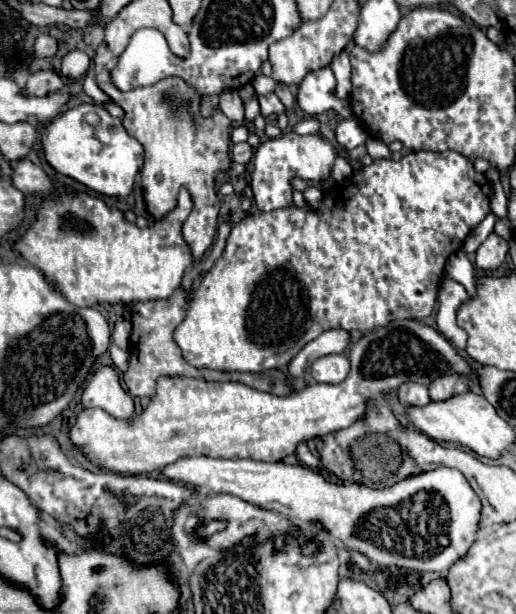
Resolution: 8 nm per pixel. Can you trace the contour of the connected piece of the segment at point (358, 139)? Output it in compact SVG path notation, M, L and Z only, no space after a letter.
M356 116L340 120L336 126L336 140L346 150L362 146L366 142L366 138L368 138L368 134L366 134L364 126L360 124L360 120L356 120Z

